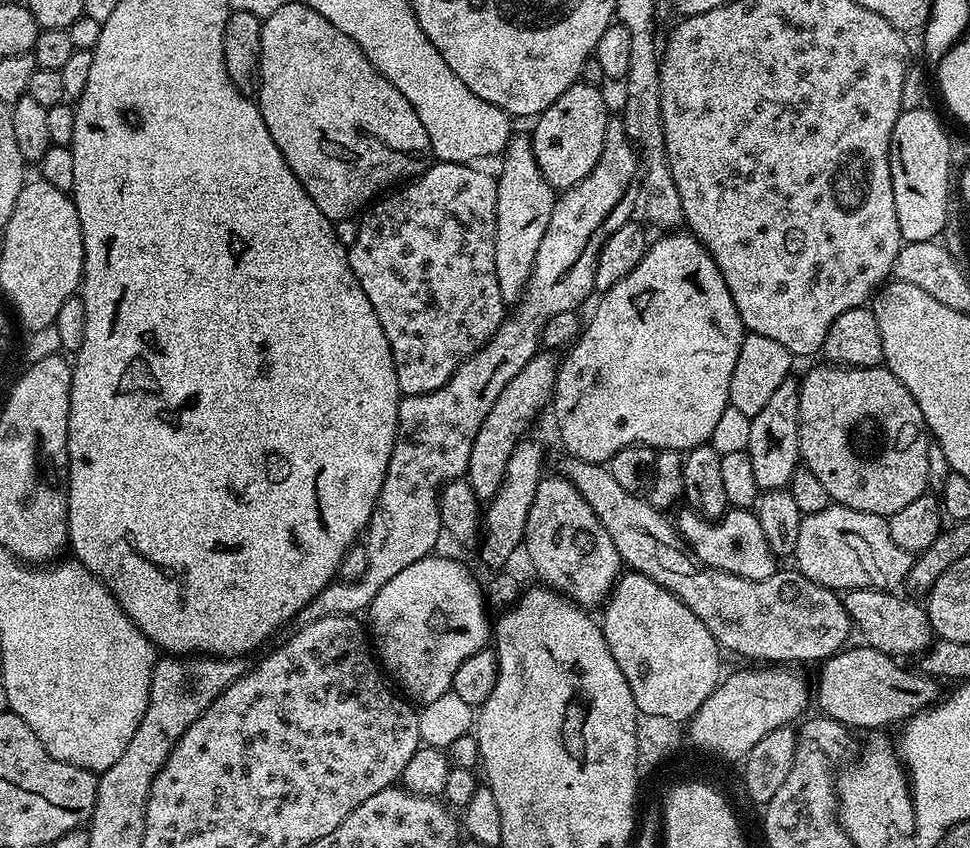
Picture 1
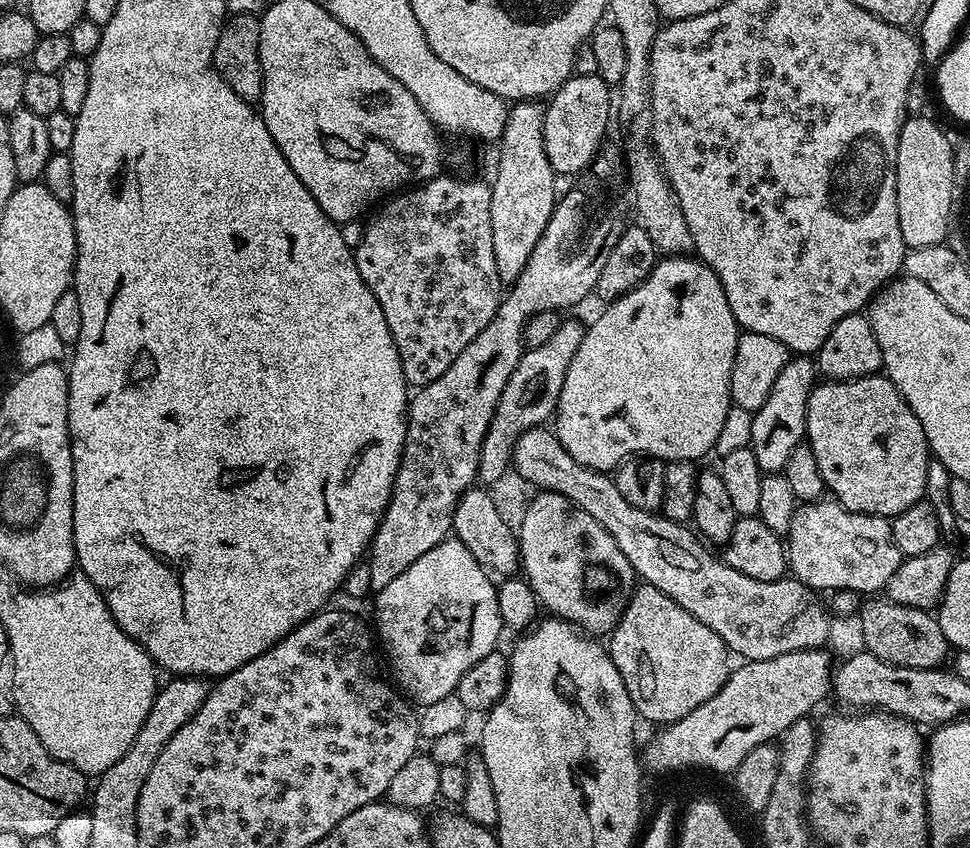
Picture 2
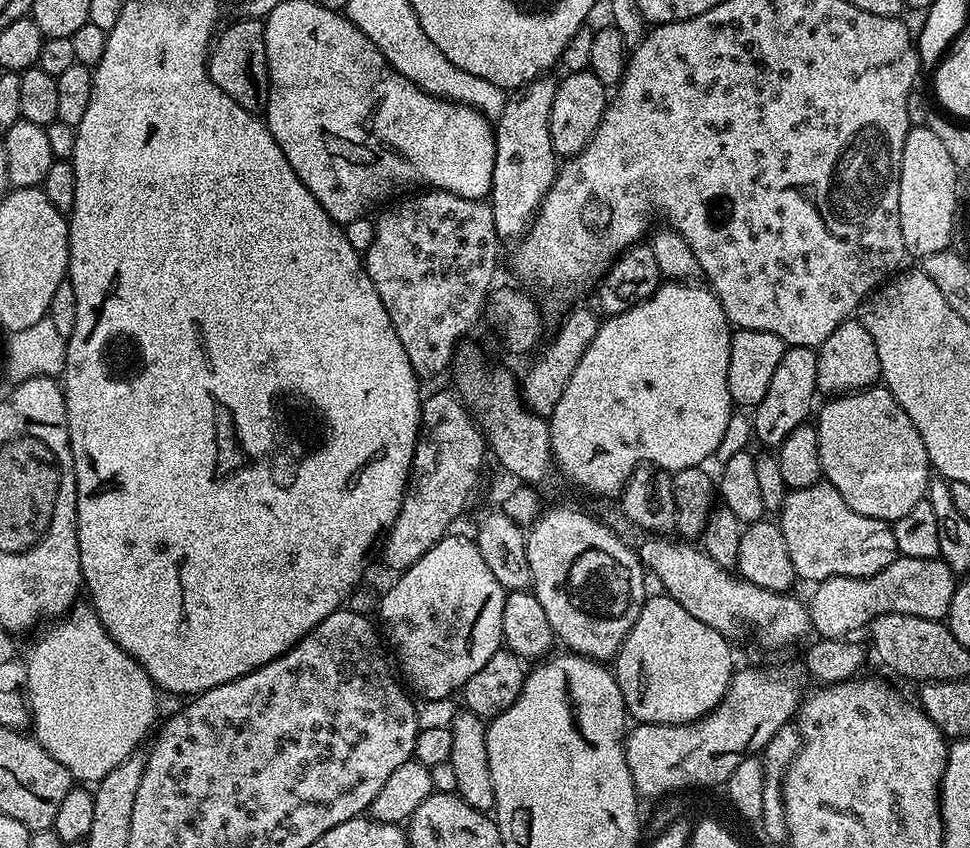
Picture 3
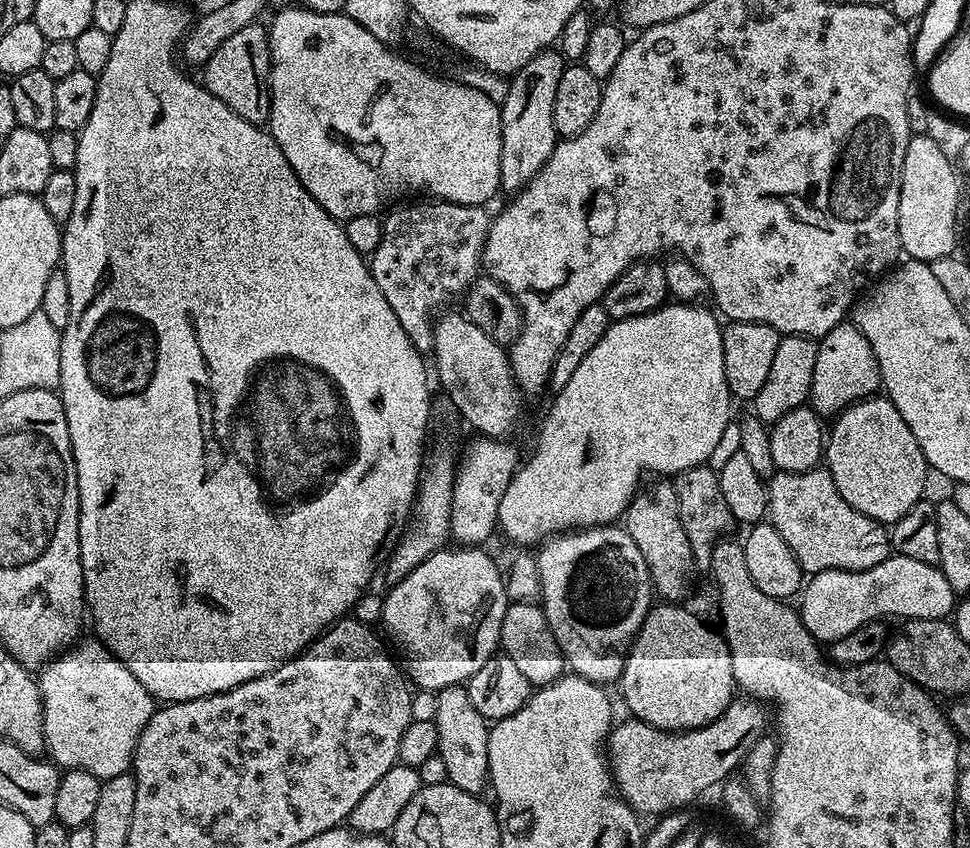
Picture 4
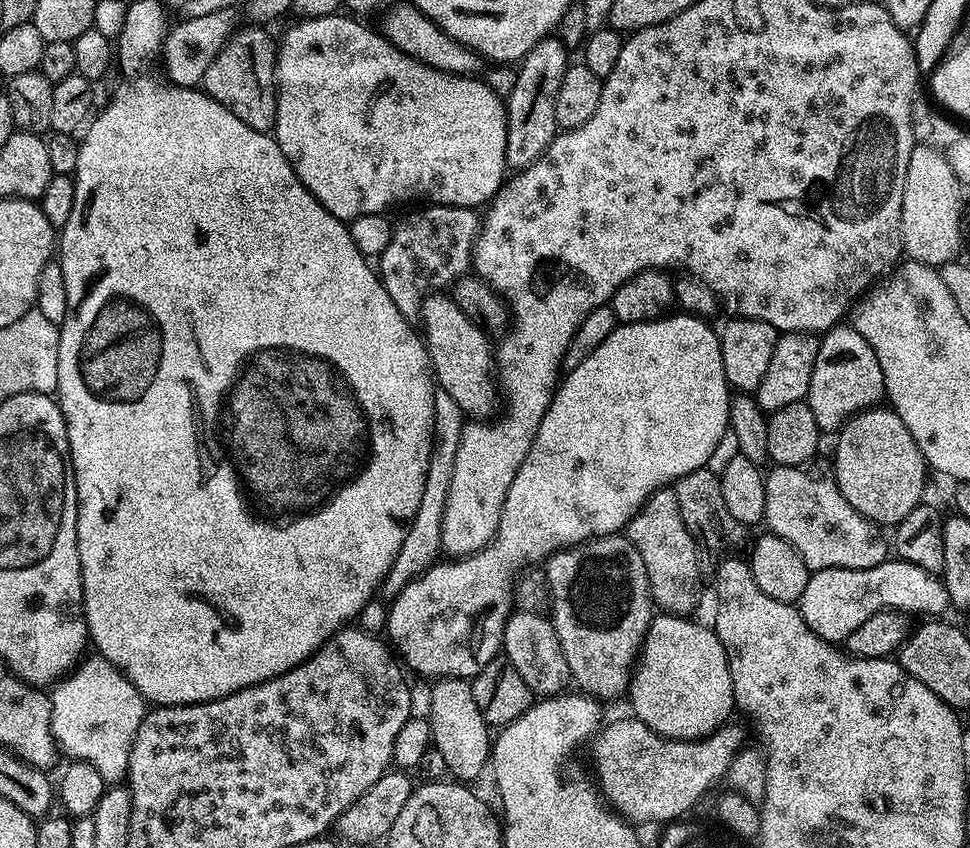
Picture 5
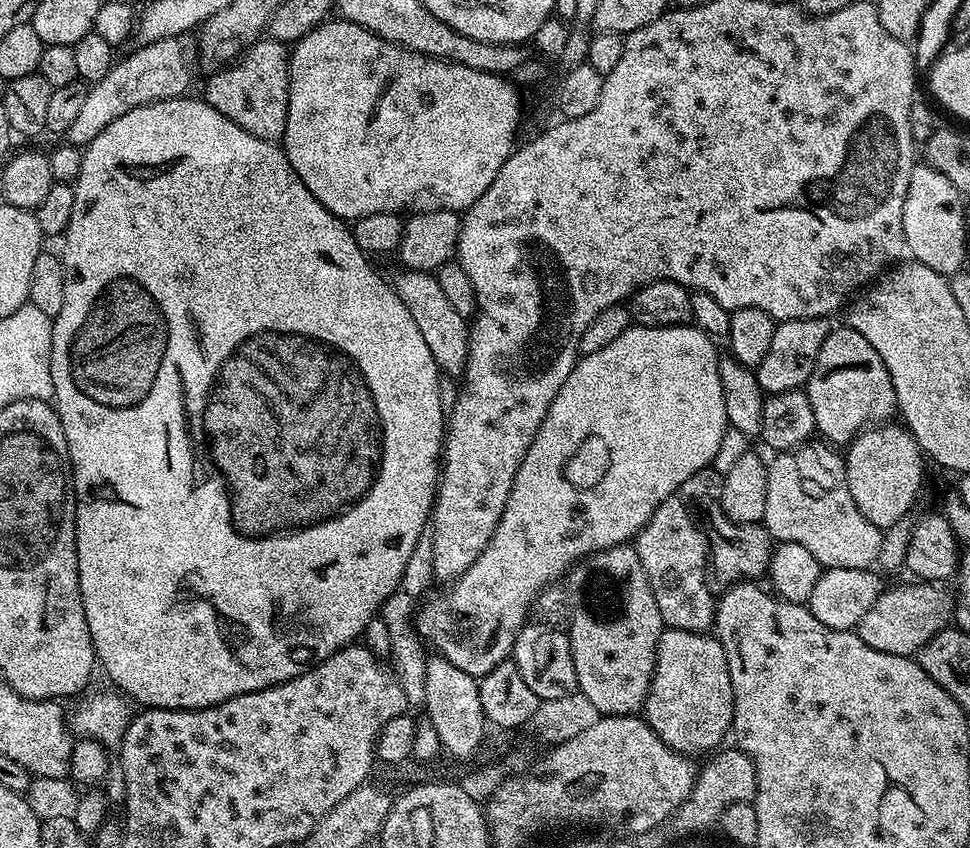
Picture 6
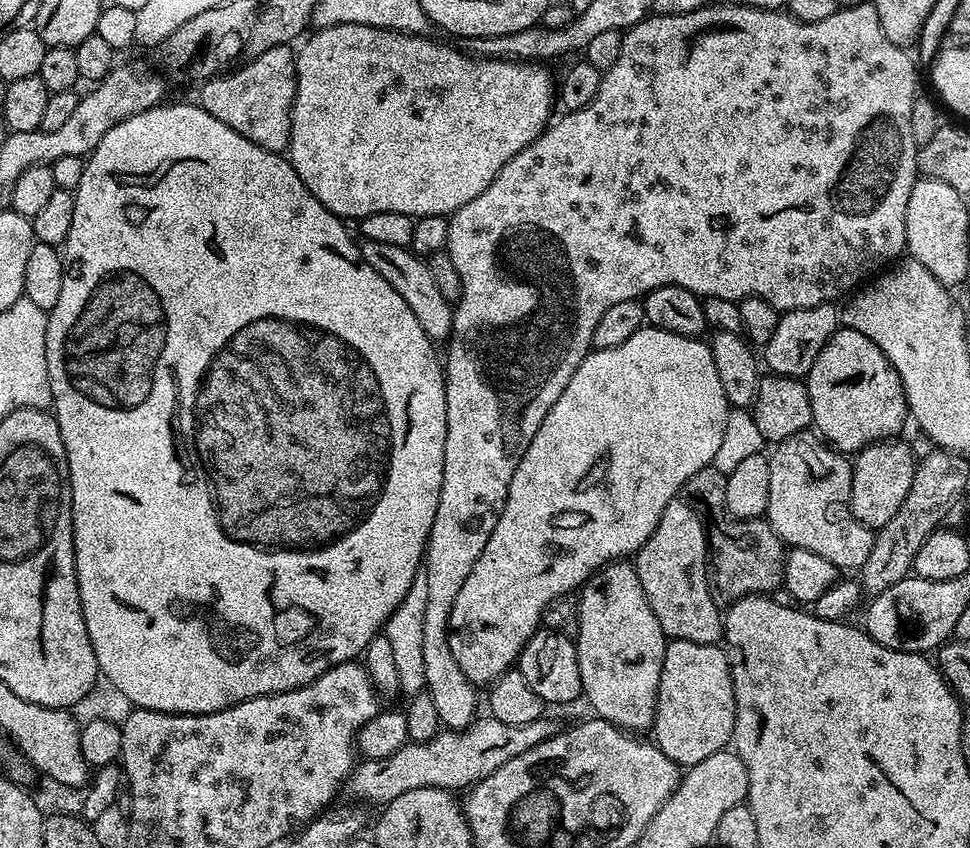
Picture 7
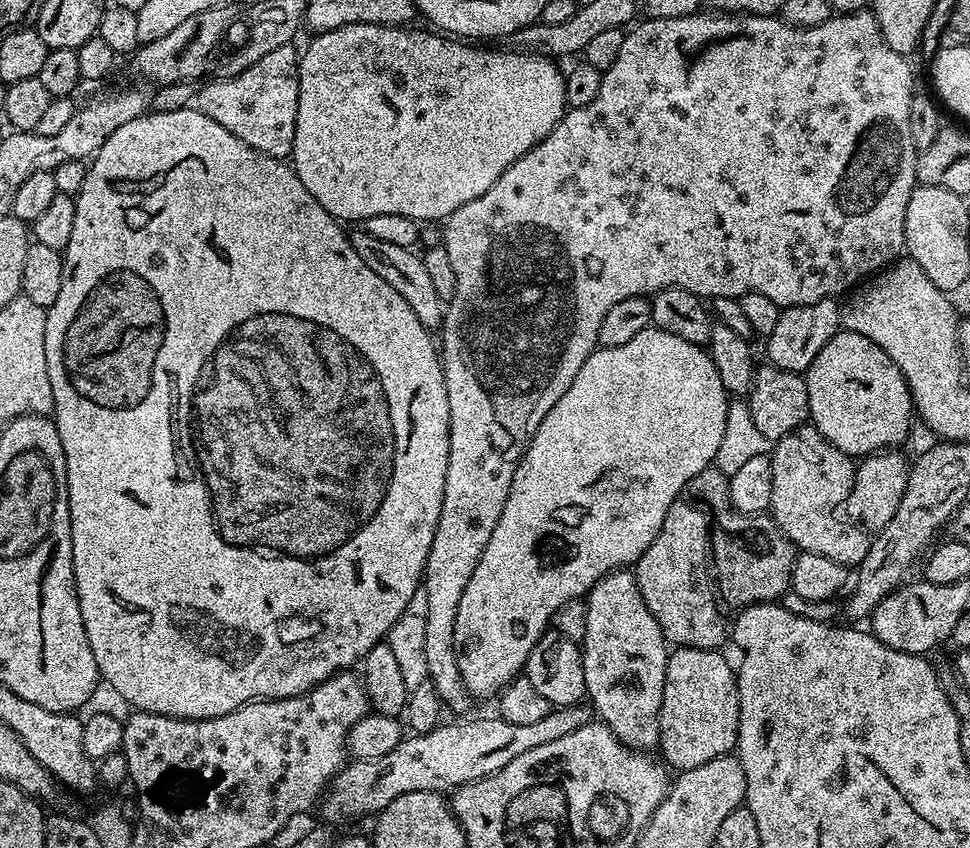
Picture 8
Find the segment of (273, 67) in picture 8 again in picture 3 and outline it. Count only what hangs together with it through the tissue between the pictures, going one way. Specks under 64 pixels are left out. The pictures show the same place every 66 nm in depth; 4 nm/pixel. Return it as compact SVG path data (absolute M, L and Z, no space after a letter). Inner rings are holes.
M239 18L224 33L215 37L208 57L208 73L218 86L226 90L242 110L263 113L268 106L268 59L264 45L264 22L260 18Z

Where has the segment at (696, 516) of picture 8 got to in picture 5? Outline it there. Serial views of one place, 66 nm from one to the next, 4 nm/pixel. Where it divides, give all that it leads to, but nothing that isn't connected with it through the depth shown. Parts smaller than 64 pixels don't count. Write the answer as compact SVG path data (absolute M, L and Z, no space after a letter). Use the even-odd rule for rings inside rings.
M671 487L659 488L629 522L626 535L628 541L638 550L638 554L642 554L642 562L648 575L648 588L652 592L655 607L673 616L691 617L696 603L700 600L700 556L696 553L697 537L693 529L688 528L686 522L682 522L682 510L678 510L675 491Z

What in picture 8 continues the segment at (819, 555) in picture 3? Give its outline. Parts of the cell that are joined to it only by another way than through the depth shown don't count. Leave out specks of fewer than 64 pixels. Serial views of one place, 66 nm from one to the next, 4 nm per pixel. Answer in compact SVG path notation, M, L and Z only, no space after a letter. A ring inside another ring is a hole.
M815 426L795 428L790 434L775 441L770 455L774 470L774 494L772 495L770 515L780 527L780 533L790 543L795 544L800 552L822 554L822 558L830 558L830 562L838 562L845 566L859 566L868 552L869 533L859 526L843 528L840 525L842 509L847 505L848 495L852 489L853 457L835 448Z

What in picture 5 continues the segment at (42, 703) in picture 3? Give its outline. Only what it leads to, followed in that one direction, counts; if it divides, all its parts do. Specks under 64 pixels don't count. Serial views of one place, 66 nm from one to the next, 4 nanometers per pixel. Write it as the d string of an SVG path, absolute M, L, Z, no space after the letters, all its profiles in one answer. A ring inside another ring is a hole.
M85 659L51 689L52 733L57 745L63 751L65 748L72 760L90 762L102 774L105 785L120 786L128 774L130 750L146 711L146 701L120 669L109 660L95 659Z

